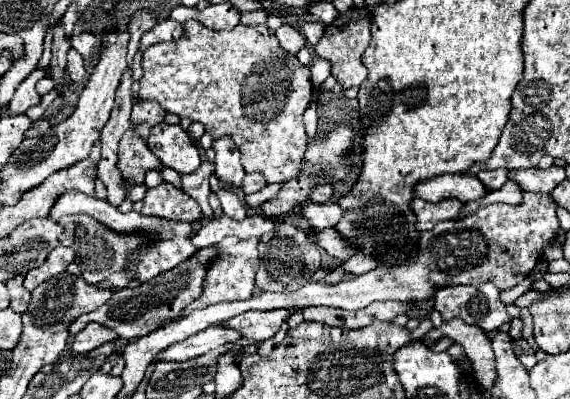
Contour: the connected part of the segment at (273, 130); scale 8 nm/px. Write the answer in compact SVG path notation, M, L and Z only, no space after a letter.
M189 19L183 23L183 35L177 41L171 43L157 43L153 47L147 47L143 51L143 77L139 79L139 97L143 101L157 101L159 105L163 105L163 111L167 113L175 113L181 119L189 119L189 121L197 121L205 127L205 131L213 137L213 139L221 139L223 135L231 137L235 141L235 145L241 151L241 159L243 159L243 169L245 173L261 173L267 183L287 183L291 181L295 175L299 175L301 171L301 161L307 149L307 135L305 135L305 127L303 127L303 111L307 109L309 101L311 101L311 93L313 93L313 85L311 85L311 71L307 65L301 65L299 59L295 55L287 55L287 51L283 51L279 47L279 41L275 39L275 33L267 27L267 25L243 25L239 23L235 29L231 31L213 31L207 29L205 25L201 25L195 19Z

